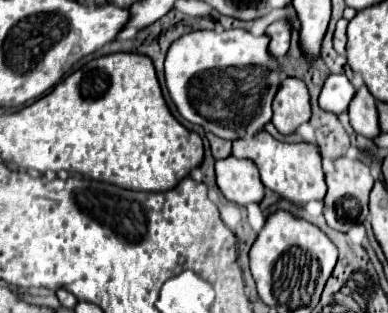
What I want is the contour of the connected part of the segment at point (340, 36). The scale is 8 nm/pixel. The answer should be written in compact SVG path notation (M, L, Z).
M340 19L340 21L336 23L334 49L336 49L336 53L340 53L340 55L344 55L344 47L346 47L346 25L348 25L346 19Z

